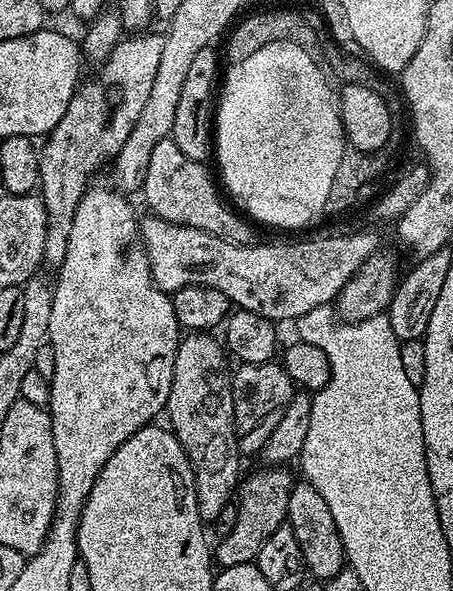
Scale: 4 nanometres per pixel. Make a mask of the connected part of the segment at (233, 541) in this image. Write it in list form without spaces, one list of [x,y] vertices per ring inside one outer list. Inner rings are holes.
[[[263,466],[260,469],[240,483],[237,489],[237,520],[224,535],[227,537],[219,545],[214,545],[213,560],[220,569],[258,561],[265,538],[269,538],[269,534],[273,534],[273,530],[277,530],[287,519],[289,494],[291,487],[297,483],[296,477],[291,477],[283,466]]]

